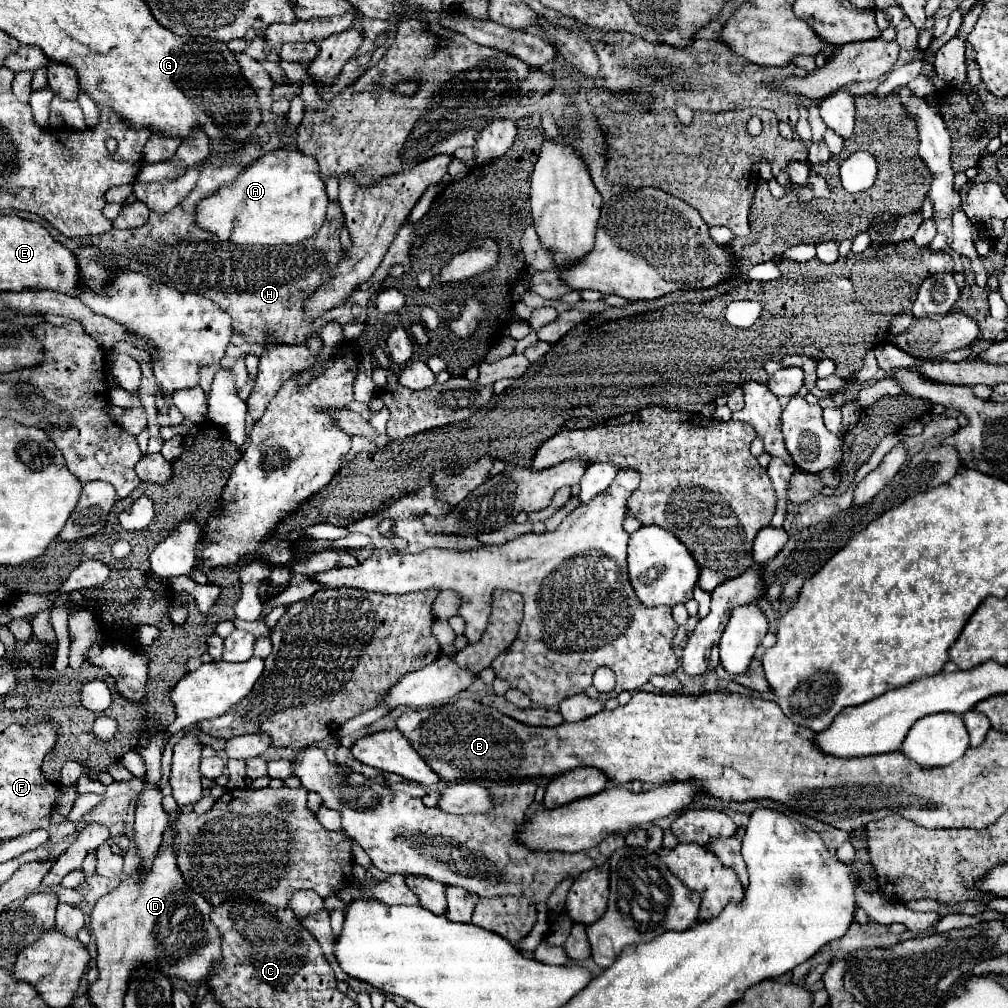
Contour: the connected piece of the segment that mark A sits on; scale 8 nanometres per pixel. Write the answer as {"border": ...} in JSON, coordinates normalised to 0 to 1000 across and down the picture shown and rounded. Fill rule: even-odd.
{"border":[[[276,148],[260,154],[216,191],[196,201],[196,223],[222,239],[242,243],[282,243],[310,235],[323,219],[323,184],[310,154]]]}

